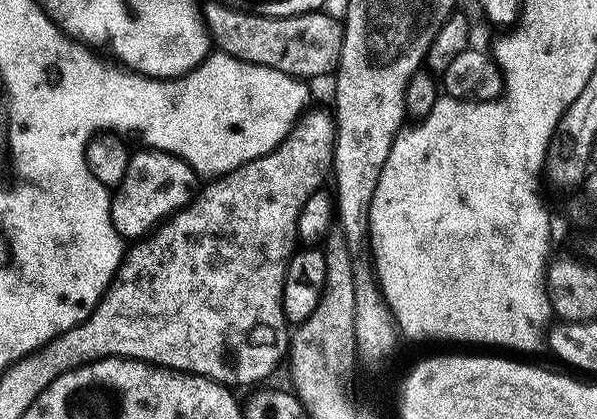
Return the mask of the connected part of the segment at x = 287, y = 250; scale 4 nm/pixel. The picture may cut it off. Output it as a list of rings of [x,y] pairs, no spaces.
[[[306,111],[297,124],[287,134],[287,138],[275,150],[258,160],[247,162],[242,168],[236,168],[226,176],[214,179],[205,189],[198,191],[193,199],[176,213],[168,222],[162,223],[156,230],[150,231],[144,238],[138,239],[125,253],[117,275],[109,284],[109,289],[102,296],[97,308],[85,321],[67,330],[44,344],[35,352],[19,360],[19,366],[29,366],[27,374],[35,380],[46,380],[48,383],[59,378],[72,368],[80,368],[95,360],[108,360],[111,356],[119,356],[127,360],[143,360],[147,364],[156,364],[162,368],[171,368],[179,372],[191,372],[194,376],[205,376],[216,384],[234,386],[233,384],[253,384],[256,380],[265,380],[277,368],[277,363],[284,361],[291,339],[290,329],[283,314],[283,278],[289,265],[289,259],[298,247],[297,219],[299,210],[303,210],[303,202],[311,198],[311,194],[322,191],[321,184],[330,175],[333,167],[333,147],[337,141],[337,126],[332,115],[325,112]]]

